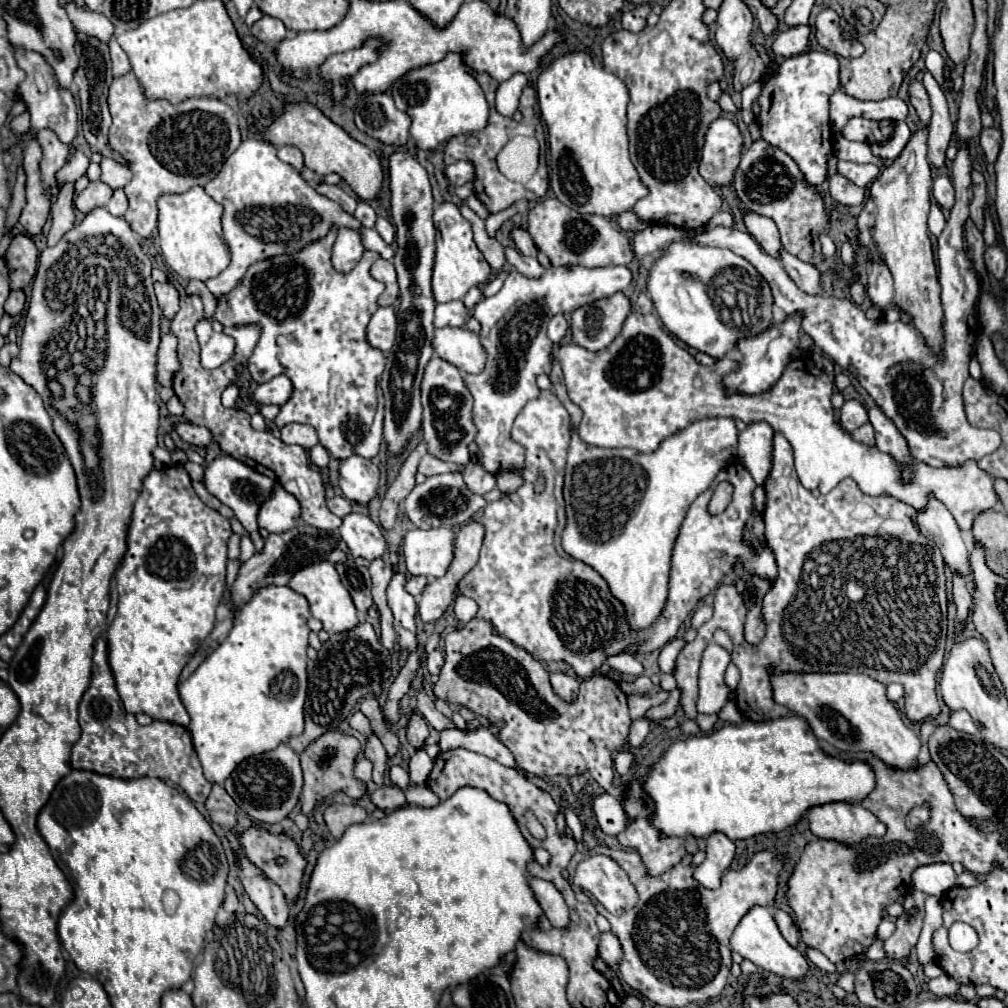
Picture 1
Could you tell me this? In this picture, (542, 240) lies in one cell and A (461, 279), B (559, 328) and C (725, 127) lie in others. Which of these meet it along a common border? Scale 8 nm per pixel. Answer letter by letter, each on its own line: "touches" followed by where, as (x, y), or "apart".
A: apart
B: apart
C: apart

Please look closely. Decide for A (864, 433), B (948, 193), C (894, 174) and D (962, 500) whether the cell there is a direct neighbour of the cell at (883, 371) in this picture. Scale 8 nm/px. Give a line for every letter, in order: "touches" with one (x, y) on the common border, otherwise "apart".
A: apart
B: touches (954, 189)
C: touches (942, 317)
D: touches (944, 466)

